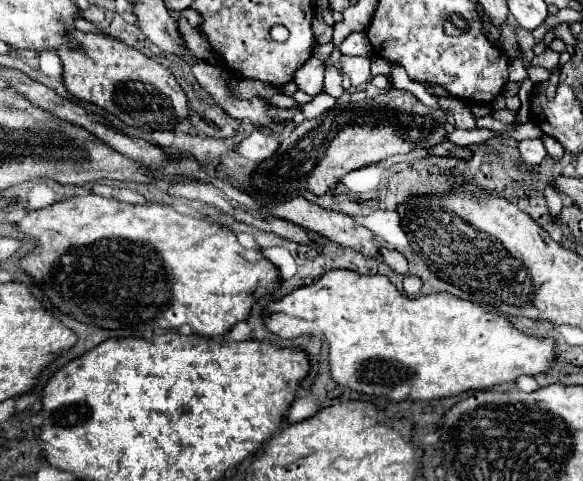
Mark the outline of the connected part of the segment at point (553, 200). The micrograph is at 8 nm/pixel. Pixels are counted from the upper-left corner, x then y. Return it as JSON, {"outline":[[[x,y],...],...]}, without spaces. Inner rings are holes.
{"outline":[[[549,185],[545,187],[545,199],[547,199],[547,209],[549,209],[549,213],[551,213],[551,217],[555,217],[555,219],[559,219],[561,217],[561,211],[563,211],[563,201],[565,201],[565,197],[563,195],[559,195],[555,189],[551,189]]]}

